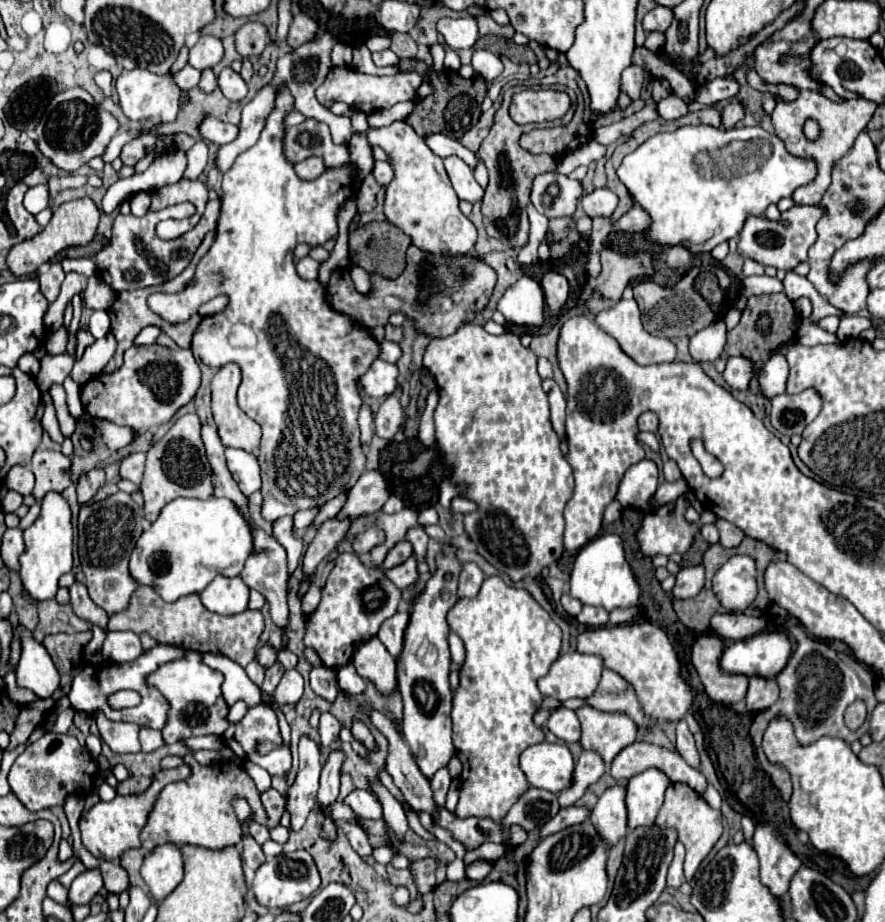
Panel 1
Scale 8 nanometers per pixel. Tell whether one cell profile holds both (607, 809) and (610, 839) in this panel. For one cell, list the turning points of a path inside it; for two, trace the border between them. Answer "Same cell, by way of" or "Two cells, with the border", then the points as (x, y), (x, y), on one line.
Same cell, by way of (607, 824)

